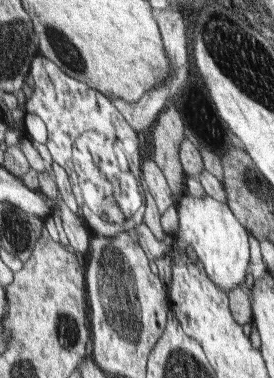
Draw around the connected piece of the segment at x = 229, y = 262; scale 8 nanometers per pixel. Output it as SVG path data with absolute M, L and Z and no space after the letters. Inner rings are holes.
M183 194L179 202L176 202L176 210L179 214L178 246L184 250L184 252L187 246L193 247L198 259L204 265L210 280L215 282L218 288L221 288L226 294L232 292L236 286L240 286L241 283L245 281L249 265L249 233L237 221L237 218L233 215L233 211L228 205L209 195L205 195L205 197L195 197L195 195Z

